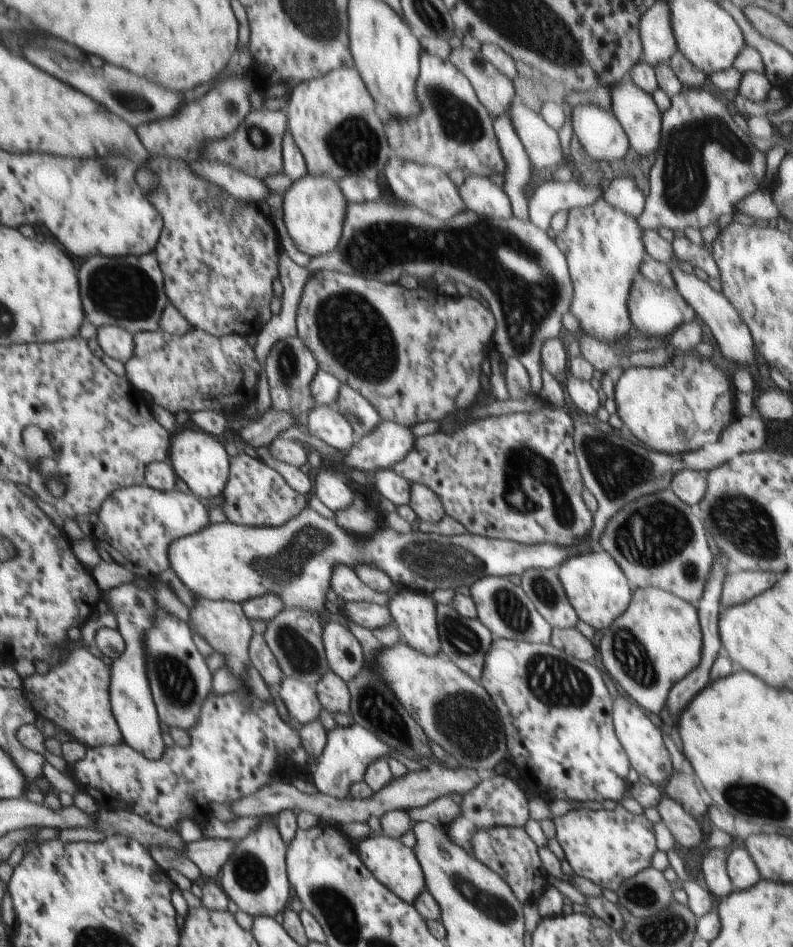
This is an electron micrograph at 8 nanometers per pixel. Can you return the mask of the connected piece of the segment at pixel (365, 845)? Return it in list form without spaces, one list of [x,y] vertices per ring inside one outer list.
[[[388,836],[372,837],[364,839],[356,846],[360,853],[361,861],[368,869],[394,894],[398,894],[402,900],[414,904],[417,898],[424,891],[424,878],[418,864],[419,858],[412,848],[404,846],[400,839],[393,839]]]

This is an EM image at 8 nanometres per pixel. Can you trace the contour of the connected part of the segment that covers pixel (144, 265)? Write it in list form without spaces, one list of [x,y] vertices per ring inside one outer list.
[[[156,254],[134,256],[134,258],[106,258],[94,256],[82,266],[82,296],[86,298],[86,312],[92,314],[92,323],[98,328],[104,325],[116,325],[129,330],[133,335],[146,331],[160,331],[162,319],[170,303],[165,283],[165,272],[160,268]]]

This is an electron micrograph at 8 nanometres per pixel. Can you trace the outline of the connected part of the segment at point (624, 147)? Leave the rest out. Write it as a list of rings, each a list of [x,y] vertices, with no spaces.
[[[578,105],[569,113],[568,123],[573,128],[573,135],[581,142],[586,152],[596,160],[620,161],[630,148],[631,144],[628,144],[628,138],[626,138],[627,132],[612,110],[596,105]]]

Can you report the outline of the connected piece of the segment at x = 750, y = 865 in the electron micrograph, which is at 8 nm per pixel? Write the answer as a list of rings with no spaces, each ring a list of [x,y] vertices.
[[[746,848],[730,852],[727,857],[727,873],[736,891],[752,889],[762,879],[757,863],[753,861]]]

